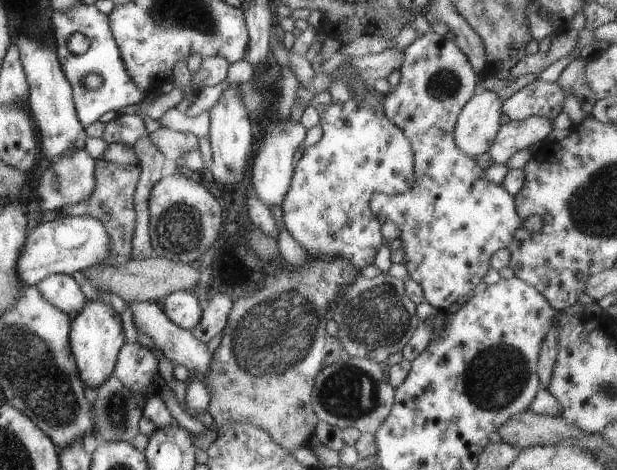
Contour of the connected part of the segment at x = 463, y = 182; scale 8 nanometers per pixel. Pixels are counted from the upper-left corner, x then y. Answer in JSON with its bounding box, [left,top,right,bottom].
[369,30,522,311]

